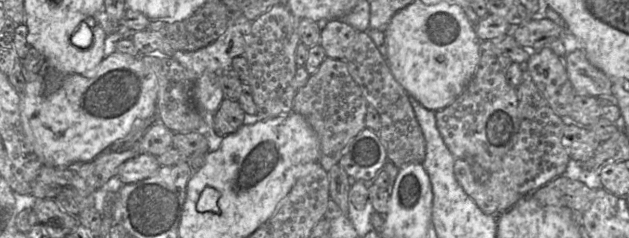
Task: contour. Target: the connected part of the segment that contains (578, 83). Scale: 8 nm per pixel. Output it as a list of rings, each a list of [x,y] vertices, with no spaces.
[[[583,50],[567,53],[564,63],[575,93],[594,98],[613,96],[610,79],[587,60]]]

